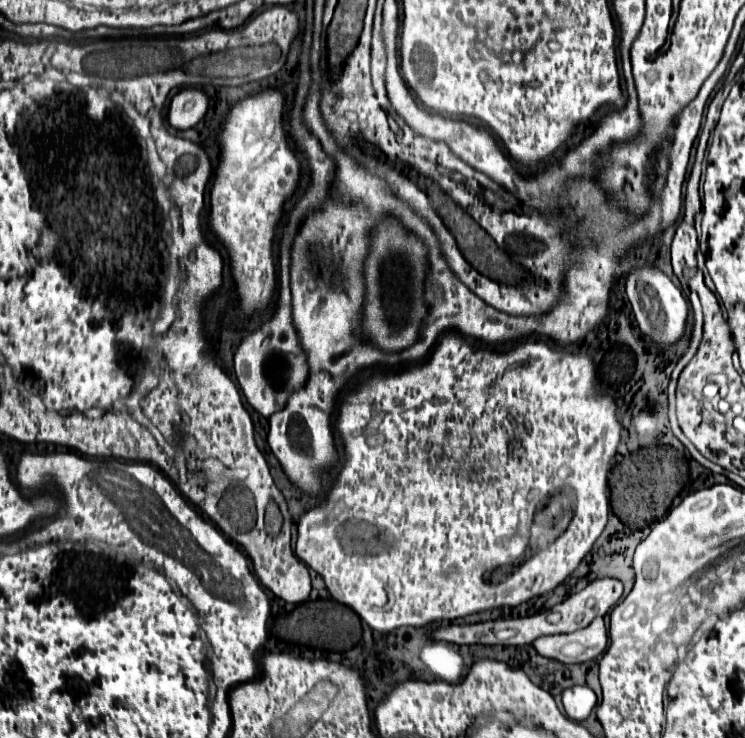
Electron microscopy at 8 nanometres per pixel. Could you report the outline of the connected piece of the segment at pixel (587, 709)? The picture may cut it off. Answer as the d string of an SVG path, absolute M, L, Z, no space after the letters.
M572 686L562 692L562 704L568 718L582 722L590 716L592 708L596 706L596 694L588 686Z

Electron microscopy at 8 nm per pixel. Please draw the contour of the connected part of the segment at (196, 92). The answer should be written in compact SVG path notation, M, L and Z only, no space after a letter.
M184 88L170 102L168 122L172 128L178 128L178 130L192 128L206 116L208 106L210 106L210 100L204 90Z

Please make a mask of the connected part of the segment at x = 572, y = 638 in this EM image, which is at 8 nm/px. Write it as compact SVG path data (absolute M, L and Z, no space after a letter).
M594 618L586 628L572 634L540 636L532 642L540 656L558 660L562 664L580 664L594 660L608 646L608 632L602 618Z

